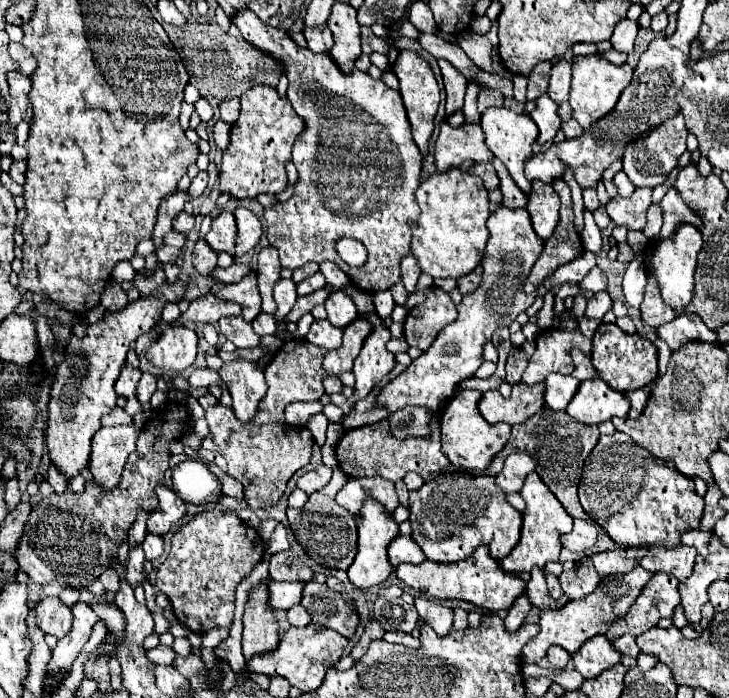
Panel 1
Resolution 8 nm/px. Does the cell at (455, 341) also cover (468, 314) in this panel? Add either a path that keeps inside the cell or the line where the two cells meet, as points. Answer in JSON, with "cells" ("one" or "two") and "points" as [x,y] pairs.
{"cells":"one","points":[[461,328]]}

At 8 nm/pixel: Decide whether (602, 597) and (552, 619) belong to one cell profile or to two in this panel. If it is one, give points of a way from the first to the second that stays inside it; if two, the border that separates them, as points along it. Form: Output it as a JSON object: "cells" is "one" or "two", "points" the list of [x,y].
{"cells":"one","points":[[574,617]]}

